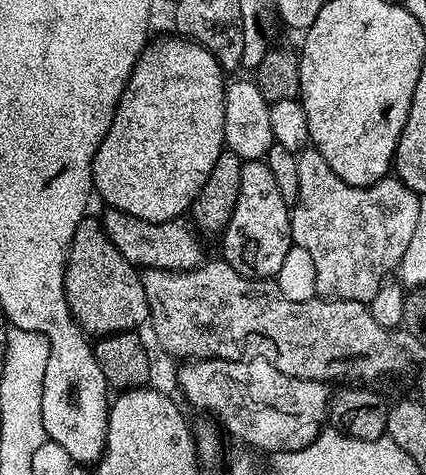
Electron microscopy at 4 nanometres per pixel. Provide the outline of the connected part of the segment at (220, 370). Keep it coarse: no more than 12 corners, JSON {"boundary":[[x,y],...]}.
{"boundary":[[262,360],[182,363],[181,392],[237,440],[294,452],[331,388]]}

